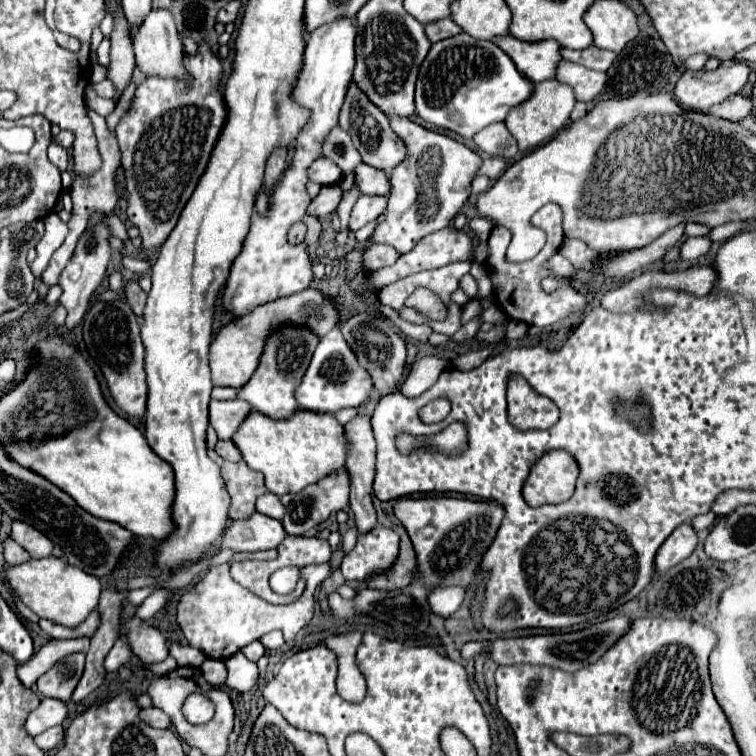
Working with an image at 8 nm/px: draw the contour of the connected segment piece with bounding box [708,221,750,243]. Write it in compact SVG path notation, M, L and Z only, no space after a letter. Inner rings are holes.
M736 221L736 223L726 223L726 225L722 225L722 227L714 227L714 229L708 233L708 237L710 237L714 243L722 243L722 241L734 237L736 233L748 229L748 225L750 225L750 223L746 223L746 221L740 221L740 223L738 223L738 221Z

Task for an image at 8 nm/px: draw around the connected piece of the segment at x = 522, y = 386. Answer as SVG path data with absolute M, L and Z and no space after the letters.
M510 373L508 377L508 417L512 425L522 431L548 429L558 421L560 411L552 399L536 393L522 375Z

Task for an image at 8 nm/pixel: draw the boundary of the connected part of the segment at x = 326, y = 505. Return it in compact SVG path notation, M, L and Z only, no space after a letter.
M346 469L334 473L334 477L326 477L314 485L308 485L302 493L294 495L288 505L284 519L286 533L302 535L310 527L320 525L330 517L332 511L336 513L348 505L348 493L350 493L350 483Z

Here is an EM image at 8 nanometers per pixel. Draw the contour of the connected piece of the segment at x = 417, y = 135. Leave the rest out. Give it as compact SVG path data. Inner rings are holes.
M392 115L388 119L394 133L406 145L406 157L390 173L392 193L388 197L386 219L378 223L372 241L392 245L398 253L406 253L422 237L450 225L472 193L472 179L478 175L482 159L466 145L430 131L408 117Z

